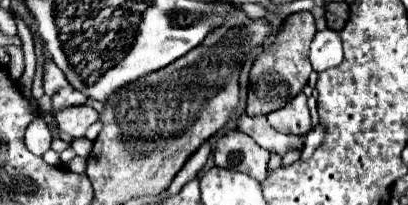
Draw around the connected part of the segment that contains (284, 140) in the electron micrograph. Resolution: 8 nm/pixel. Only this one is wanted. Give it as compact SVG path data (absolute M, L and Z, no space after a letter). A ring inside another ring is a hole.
M241 114L237 120L237 130L251 136L259 146L263 146L271 152L277 152L281 156L287 154L291 146L303 142L299 136L287 136L287 134L281 134L275 128L271 128L271 124L267 122L265 116Z

